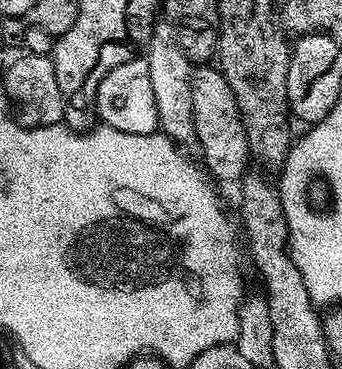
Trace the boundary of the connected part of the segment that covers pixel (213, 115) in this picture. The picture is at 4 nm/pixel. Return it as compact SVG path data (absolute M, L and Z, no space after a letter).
M198 66L190 77L192 86L192 114L196 126L197 147L202 148L202 160L205 171L215 181L241 181L251 163L250 147L244 130L244 122L240 110L236 106L236 98L232 94L232 86L224 78L224 74L214 66Z

